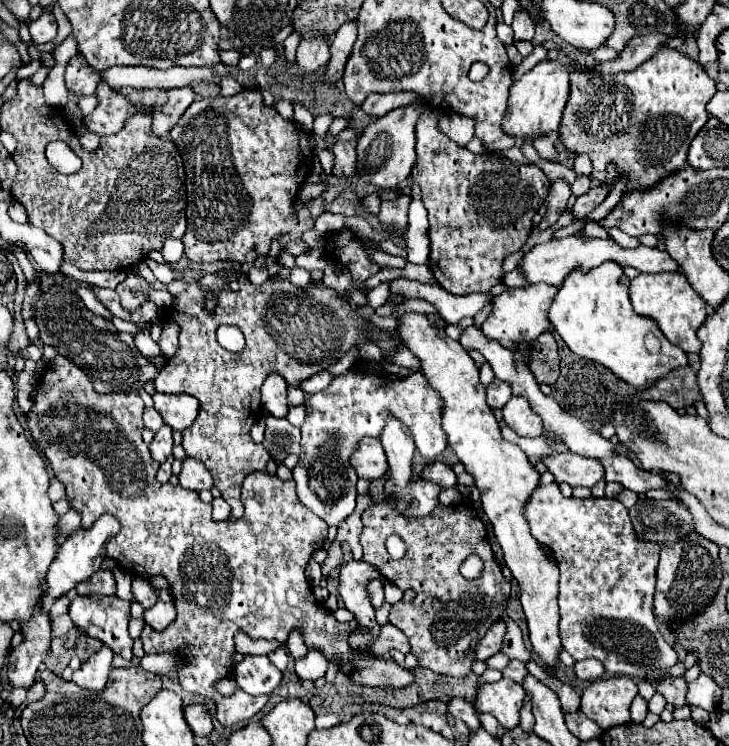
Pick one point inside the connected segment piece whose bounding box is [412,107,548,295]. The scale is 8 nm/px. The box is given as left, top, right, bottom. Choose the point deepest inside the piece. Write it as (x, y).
(479, 206)

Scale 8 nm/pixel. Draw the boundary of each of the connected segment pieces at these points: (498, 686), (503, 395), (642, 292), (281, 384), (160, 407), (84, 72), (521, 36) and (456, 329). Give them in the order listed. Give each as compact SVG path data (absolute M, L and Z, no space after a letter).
M500 679L498 683L484 683L478 687L474 707L480 713L494 715L504 729L514 729L518 725L522 697L524 689L520 685L514 685L510 679Z
M494 379L490 383L490 387L486 389L486 393L488 393L488 405L492 409L502 409L506 405L506 401L512 397L510 385L506 385L504 381L498 381L498 379Z
M664 271L656 275L640 273L630 281L630 301L638 315L646 315L658 321L662 333L668 337L670 343L682 347L686 353L698 353L700 341L696 337L696 331L706 321L708 309L706 303L698 297L698 293L694 293L692 285L686 281L682 271L678 273Z
M274 373L262 385L262 407L270 411L274 417L286 417L288 415L286 391L288 391L286 381L282 381L282 377Z
M154 393L154 409L164 417L164 423L168 423L174 431L188 429L196 415L198 415L198 399L192 395L164 395Z
M80 53L74 55L66 65L66 87L72 95L92 95L100 79L102 71L92 69Z
M520 9L514 15L512 29L514 29L514 41L532 41L532 37L534 37L534 23L532 23L528 11Z
M464 318L461 319L457 324L448 324L446 325L446 334L454 339L457 340L460 339L460 335L462 334L462 331L470 325L473 324L473 319L470 318Z

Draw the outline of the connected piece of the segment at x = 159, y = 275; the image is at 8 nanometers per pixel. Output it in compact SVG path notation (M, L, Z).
M150 261L150 269L154 273L154 277L162 283L170 283L174 279L174 267L172 265L166 265L166 263L156 263L156 261Z

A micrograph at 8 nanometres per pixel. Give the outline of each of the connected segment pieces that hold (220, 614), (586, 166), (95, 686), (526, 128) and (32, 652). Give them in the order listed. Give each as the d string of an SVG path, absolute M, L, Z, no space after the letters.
M56 355L56 359L46 367L44 375L40 377L40 383L38 383L38 391L36 391L36 397L34 397L34 405L32 409L26 413L28 417L28 429L30 429L30 435L32 439L38 443L40 449L44 449L44 455L46 459L50 461L50 467L54 471L54 475L66 485L66 495L68 495L68 501L70 501L70 507L74 507L80 515L82 515L82 529L90 529L94 525L94 521L102 515L102 513L110 513L118 519L120 523L120 531L118 535L106 545L106 555L114 561L118 561L120 569L128 569L128 573L134 573L134 575L142 575L148 573L148 575L164 575L170 583L170 595L174 597L174 605L176 605L176 611L178 611L178 617L174 619L174 623L164 629L164 631L154 631L150 629L148 625L144 627L142 631L142 643L144 643L144 651L146 653L172 653L176 651L180 657L184 657L188 661L188 667L184 667L180 673L178 673L178 681L180 685L190 691L190 693L198 693L198 695L204 695L204 697L210 697L216 701L216 719L224 725L224 727L232 727L240 721L248 721L250 717L254 717L266 703L268 703L268 695L248 695L248 693L242 693L242 689L238 689L232 697L222 697L216 689L214 689L214 683L224 679L224 677L232 677L234 673L234 661L232 661L232 655L234 655L234 635L236 631L244 631L248 633L252 639L276 639L280 641L282 645L286 643L288 635L292 631L300 631L302 637L304 637L304 643L308 649L316 649L324 655L328 655L328 659L334 659L338 665L342 665L344 669L348 669L350 673L350 679L358 685L364 685L364 687L372 687L372 689L404 689L408 687L412 681L414 681L414 673L402 665L398 665L396 661L386 661L382 657L374 657L372 653L368 653L368 649L354 649L348 645L348 637L352 631L358 629L358 621L350 621L350 623L340 623L336 621L336 617L324 607L320 605L314 595L312 595L312 587L304 575L304 569L306 569L306 563L310 559L310 555L314 553L316 545L320 541L326 541L328 537L328 525L320 519L320 517L314 517L314 513L310 513L300 501L298 501L298 495L296 495L296 483L290 479L290 481L282 481L278 479L276 475L266 475L264 471L256 471L256 473L250 473L241 487L240 500L244 505L244 515L240 519L230 519L230 521L222 521L222 523L216 523L212 521L212 515L210 515L210 503L204 503L196 491L188 491L188 489L182 489L180 485L170 485L170 483L158 483L156 479L156 471L158 471L158 463L150 457L150 451L148 451L148 445L142 441L142 429L144 429L144 423L142 423L142 413L144 413L144 401L140 399L138 393L110 393L110 395L100 395L94 391L94 387L90 385L90 379L86 377L86 373L74 365L70 359L66 357L60 357Z
M587 155L577 156L574 162L573 170L577 176L590 176L592 172L592 165Z
M104 645L100 651L90 655L78 671L72 673L72 681L80 685L82 689L90 691L102 691L108 681L108 673L112 669L112 649Z
M550 59L538 63L532 71L526 71L510 87L510 99L506 117L502 121L502 131L520 141L534 139L536 135L556 133L560 127L566 97L568 97L568 65Z
M38 603L38 613L26 623L20 623L24 641L8 655L8 681L12 687L32 687L36 673L50 649L50 617Z

